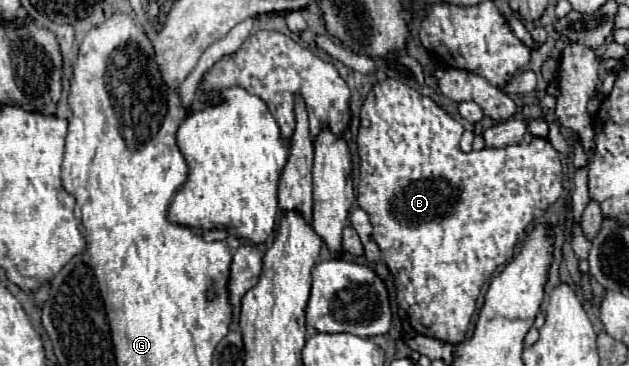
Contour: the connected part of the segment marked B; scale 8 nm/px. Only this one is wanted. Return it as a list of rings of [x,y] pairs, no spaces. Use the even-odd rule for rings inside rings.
[[[384,79],[378,81],[368,97],[364,99],[364,105],[360,109],[360,131],[356,137],[358,143],[358,155],[360,155],[360,183],[358,183],[358,205],[364,209],[370,217],[372,223],[372,241],[380,247],[382,261],[388,265],[390,273],[394,275],[394,285],[396,285],[396,299],[398,305],[408,313],[410,325],[416,329],[418,335],[424,337],[434,337],[446,343],[462,343],[466,339],[470,319],[476,311],[476,299],[482,291],[482,285],[492,277],[492,273],[508,263],[514,255],[514,247],[518,243],[518,237],[524,233],[526,225],[532,223],[536,217],[540,217],[548,205],[552,205],[560,195],[562,195],[562,161],[558,151],[550,145],[548,139],[534,137],[530,143],[520,143],[512,147],[502,147],[502,149],[480,149],[480,151],[470,151],[464,153],[460,149],[460,137],[462,137],[464,127],[460,122],[448,115],[442,107],[438,107],[430,97],[420,95],[418,91],[410,89],[408,85],[396,81],[396,79]]]

